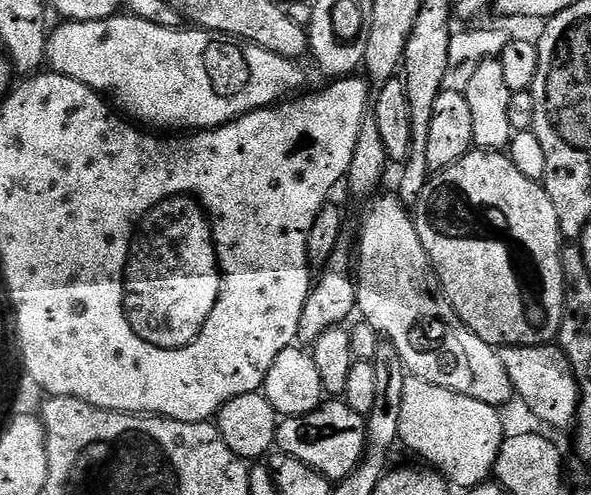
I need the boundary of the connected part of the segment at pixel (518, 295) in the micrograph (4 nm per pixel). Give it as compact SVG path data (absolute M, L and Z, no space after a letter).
M473 150L459 160L454 166L444 168L440 172L432 172L426 182L426 190L416 200L414 205L414 219L418 238L422 238L422 246L426 246L426 254L432 259L432 265L436 271L436 277L440 280L440 287L448 296L448 301L454 306L454 310L462 318L482 342L493 346L511 346L514 344L547 344L555 341L560 334L560 323L564 317L564 298L566 289L564 286L564 258L562 255L562 241L560 238L560 223L558 222L558 210L554 202L548 197L543 183L526 178L518 166L508 159L507 155L500 152L487 150Z

